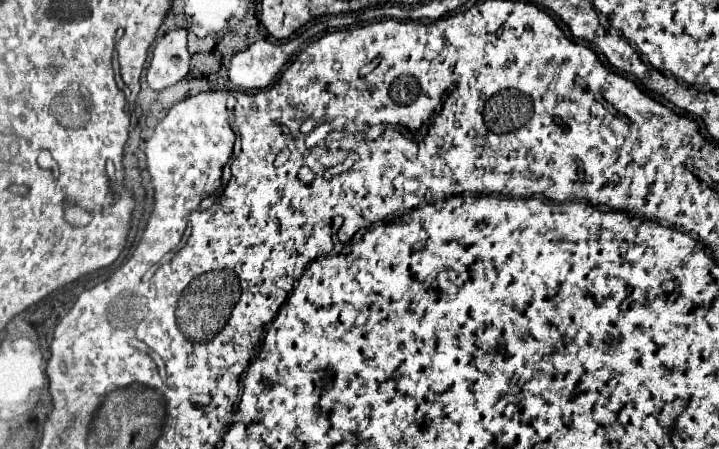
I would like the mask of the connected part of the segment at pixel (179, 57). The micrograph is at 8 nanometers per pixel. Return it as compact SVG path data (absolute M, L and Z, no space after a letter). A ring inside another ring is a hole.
M176 29L166 33L156 43L152 51L152 61L146 73L148 85L154 91L162 91L186 79L190 69L190 53L188 53L186 41L188 41L188 31Z

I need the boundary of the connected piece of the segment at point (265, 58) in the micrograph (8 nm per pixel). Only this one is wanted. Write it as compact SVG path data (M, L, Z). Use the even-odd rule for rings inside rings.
M310 29L286 43L272 43L268 39L260 39L250 45L246 51L234 55L230 63L228 77L234 85L242 89L266 89L280 75L282 67L288 59L298 51L302 41L306 41Z

